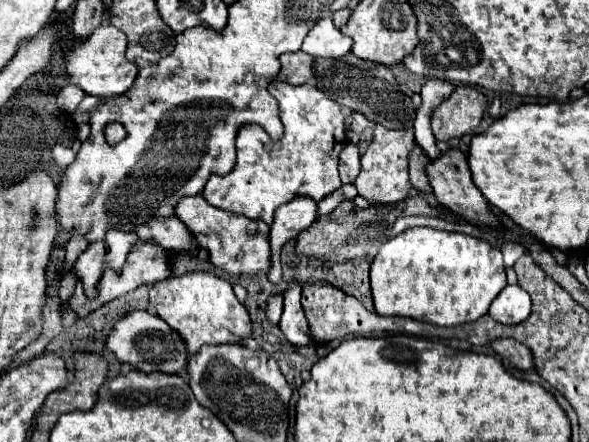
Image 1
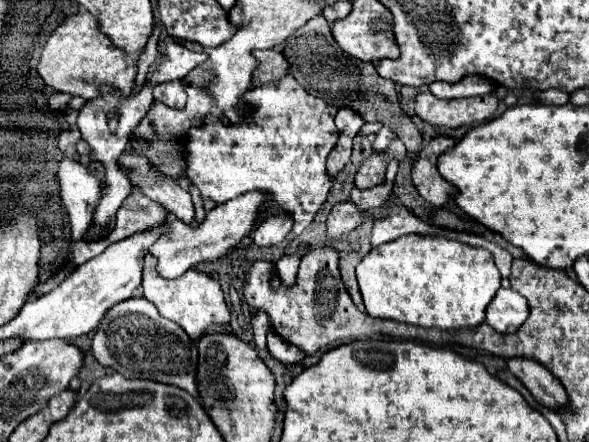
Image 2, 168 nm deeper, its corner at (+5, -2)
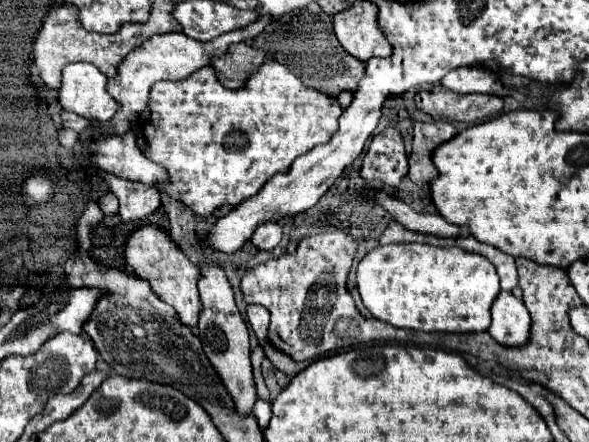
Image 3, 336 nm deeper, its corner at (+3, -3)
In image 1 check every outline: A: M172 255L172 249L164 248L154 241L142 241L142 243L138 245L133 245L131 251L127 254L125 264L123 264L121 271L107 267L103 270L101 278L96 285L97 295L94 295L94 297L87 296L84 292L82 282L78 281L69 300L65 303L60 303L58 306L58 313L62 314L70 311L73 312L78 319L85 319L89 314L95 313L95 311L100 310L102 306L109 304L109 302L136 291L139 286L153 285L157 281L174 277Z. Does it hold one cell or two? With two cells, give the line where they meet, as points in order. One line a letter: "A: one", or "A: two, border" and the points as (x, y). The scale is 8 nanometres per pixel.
A: one

